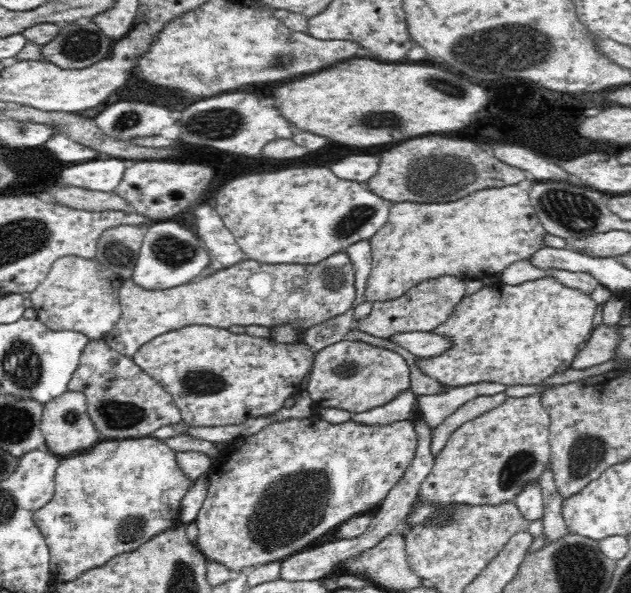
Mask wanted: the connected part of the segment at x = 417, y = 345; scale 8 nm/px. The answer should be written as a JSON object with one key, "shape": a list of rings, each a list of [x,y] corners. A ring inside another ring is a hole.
{"shape":[[[413,331],[404,333],[404,335],[396,335],[386,341],[402,346],[422,359],[438,357],[454,349],[454,340],[442,334],[434,334],[434,331]]]}

